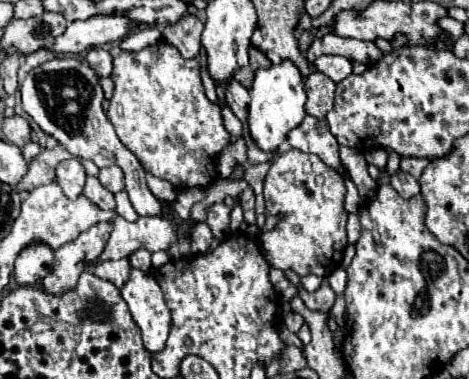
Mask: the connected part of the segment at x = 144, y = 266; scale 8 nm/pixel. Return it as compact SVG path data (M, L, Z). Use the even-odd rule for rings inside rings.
M138 249L130 255L130 263L132 263L134 269L150 271L152 269L152 253L148 249Z

